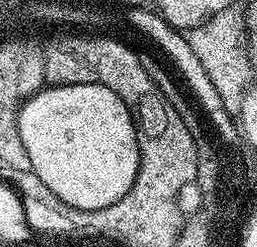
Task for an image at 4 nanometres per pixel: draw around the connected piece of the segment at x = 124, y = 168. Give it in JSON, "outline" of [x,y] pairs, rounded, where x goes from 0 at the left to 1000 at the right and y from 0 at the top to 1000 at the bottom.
{"outline":[[[389,336],[350,340],[257,340],[249,348],[175,348],[140,381],[113,389],[74,433],[66,457],[66,522],[82,547],[86,587],[113,623],[121,696],[140,704],[179,749],[179,765],[202,777],[206,794],[253,842],[300,854],[377,854],[412,830],[444,830],[467,802],[498,785],[502,765],[529,729],[529,688],[545,680],[545,595],[529,583],[529,514],[514,502],[514,466],[498,453],[494,425],[451,389],[428,360],[412,360]]]}

